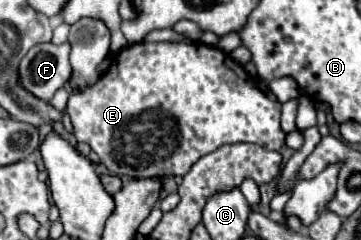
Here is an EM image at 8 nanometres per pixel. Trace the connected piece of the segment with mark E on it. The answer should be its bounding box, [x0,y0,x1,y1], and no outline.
[67,42,285,180]

